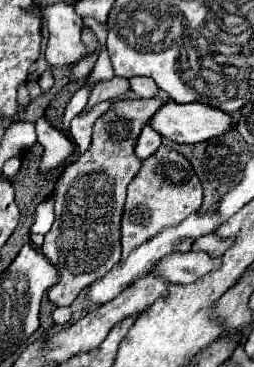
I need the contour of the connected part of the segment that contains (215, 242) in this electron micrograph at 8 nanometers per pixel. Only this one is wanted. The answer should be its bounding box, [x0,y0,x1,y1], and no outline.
[194,233,232,255]

